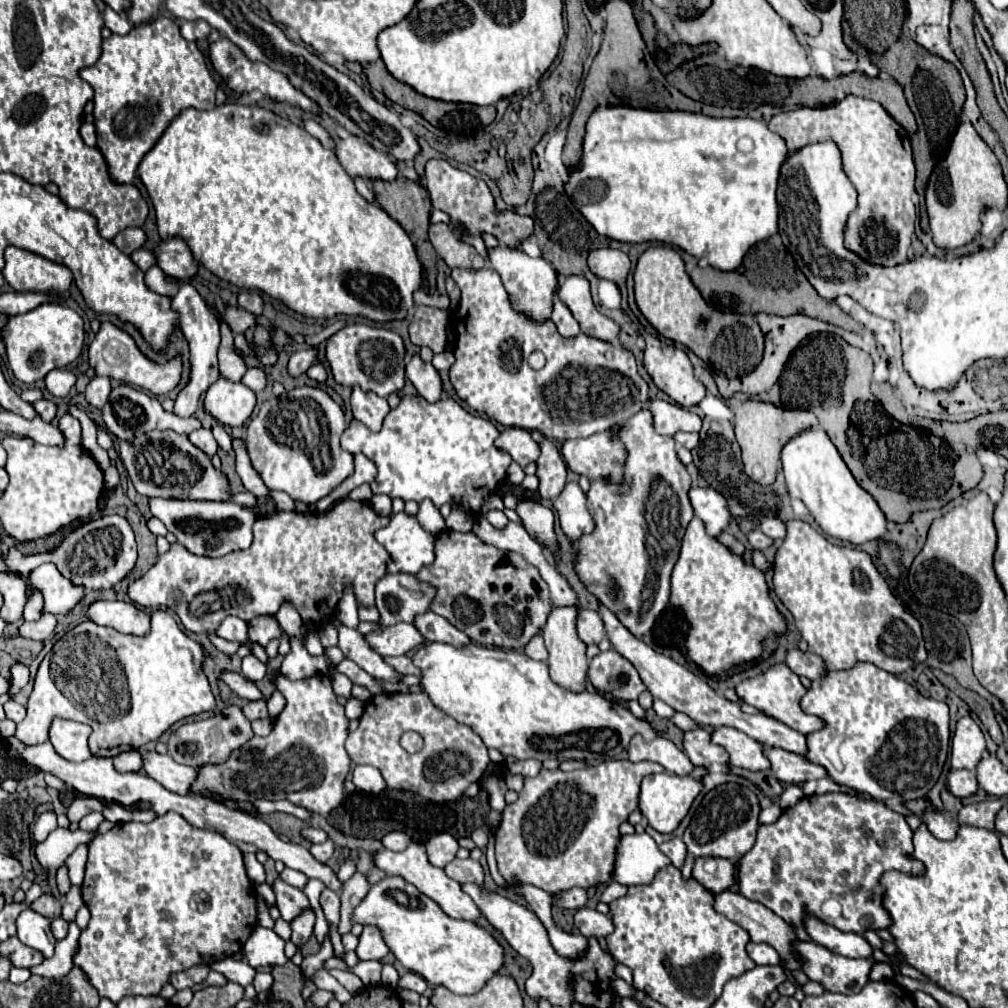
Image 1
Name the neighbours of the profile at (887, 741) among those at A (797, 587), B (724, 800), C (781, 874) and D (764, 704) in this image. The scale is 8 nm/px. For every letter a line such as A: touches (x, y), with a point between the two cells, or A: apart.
A: touches (864, 662)
B: apart
C: touches (871, 797)
D: touches (810, 714)

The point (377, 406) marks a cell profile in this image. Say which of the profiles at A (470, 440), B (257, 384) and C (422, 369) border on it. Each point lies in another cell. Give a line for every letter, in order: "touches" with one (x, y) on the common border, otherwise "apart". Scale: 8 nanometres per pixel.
A: touches (371, 429)
B: apart
C: apart

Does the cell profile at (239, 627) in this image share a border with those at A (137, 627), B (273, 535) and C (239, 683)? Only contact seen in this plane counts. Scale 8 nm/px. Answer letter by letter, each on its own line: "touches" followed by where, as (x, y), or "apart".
A: apart
B: touches (231, 616)
C: apart

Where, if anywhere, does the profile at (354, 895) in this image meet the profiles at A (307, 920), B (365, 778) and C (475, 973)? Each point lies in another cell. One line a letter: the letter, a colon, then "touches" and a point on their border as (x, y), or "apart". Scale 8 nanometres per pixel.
A: apart
B: apart
C: touches (358, 903)

